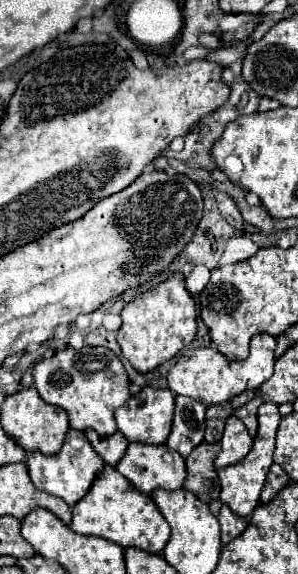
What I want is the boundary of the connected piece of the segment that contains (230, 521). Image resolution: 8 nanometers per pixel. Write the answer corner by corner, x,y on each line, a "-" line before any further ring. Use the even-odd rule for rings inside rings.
222,505
218,521
222,527
222,545
228,545
234,537
238,537
248,527
248,517
240,517
240,515
232,513
232,509
228,505

